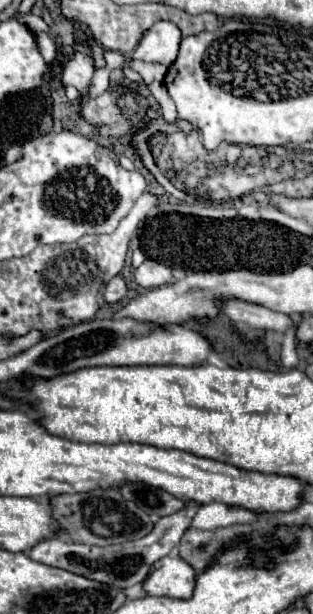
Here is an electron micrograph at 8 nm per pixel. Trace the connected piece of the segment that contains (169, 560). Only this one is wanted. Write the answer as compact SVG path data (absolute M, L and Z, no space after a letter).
M180 556L160 558L154 570L144 580L142 588L150 596L168 596L168 598L190 598L194 592L196 572Z

